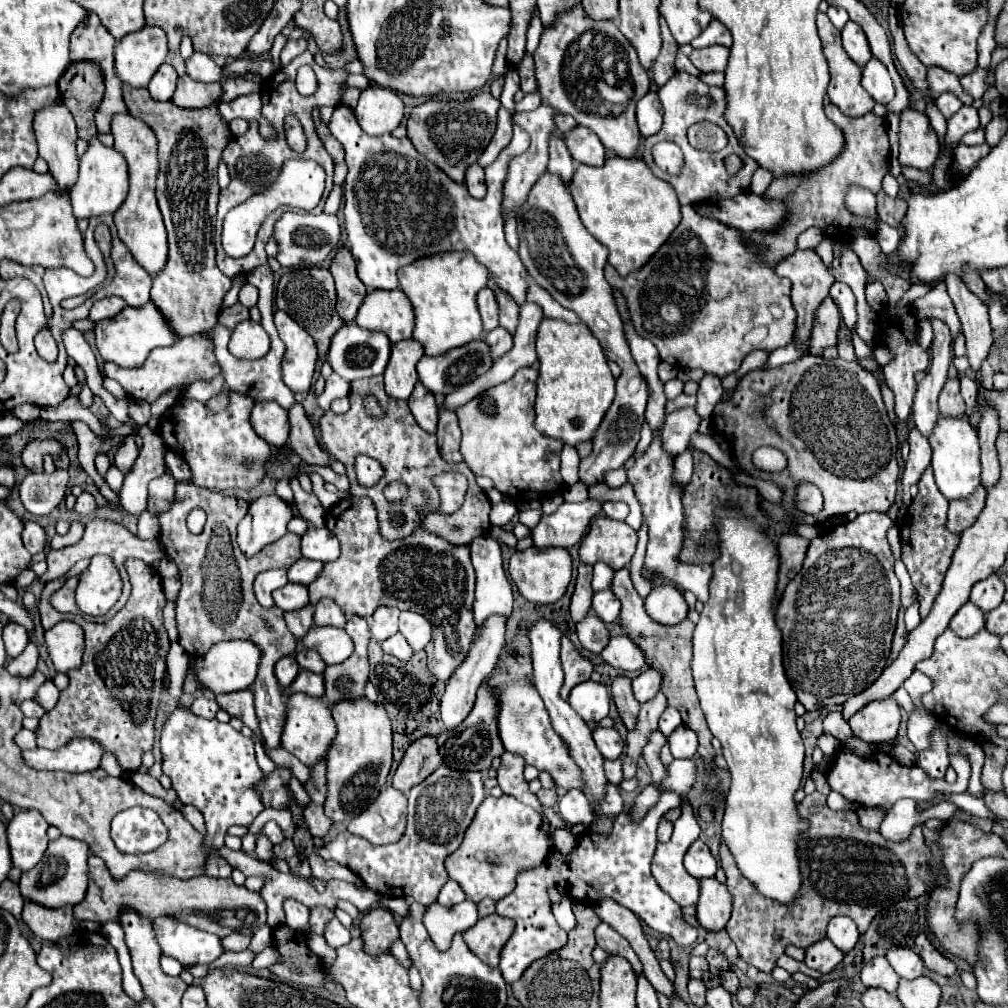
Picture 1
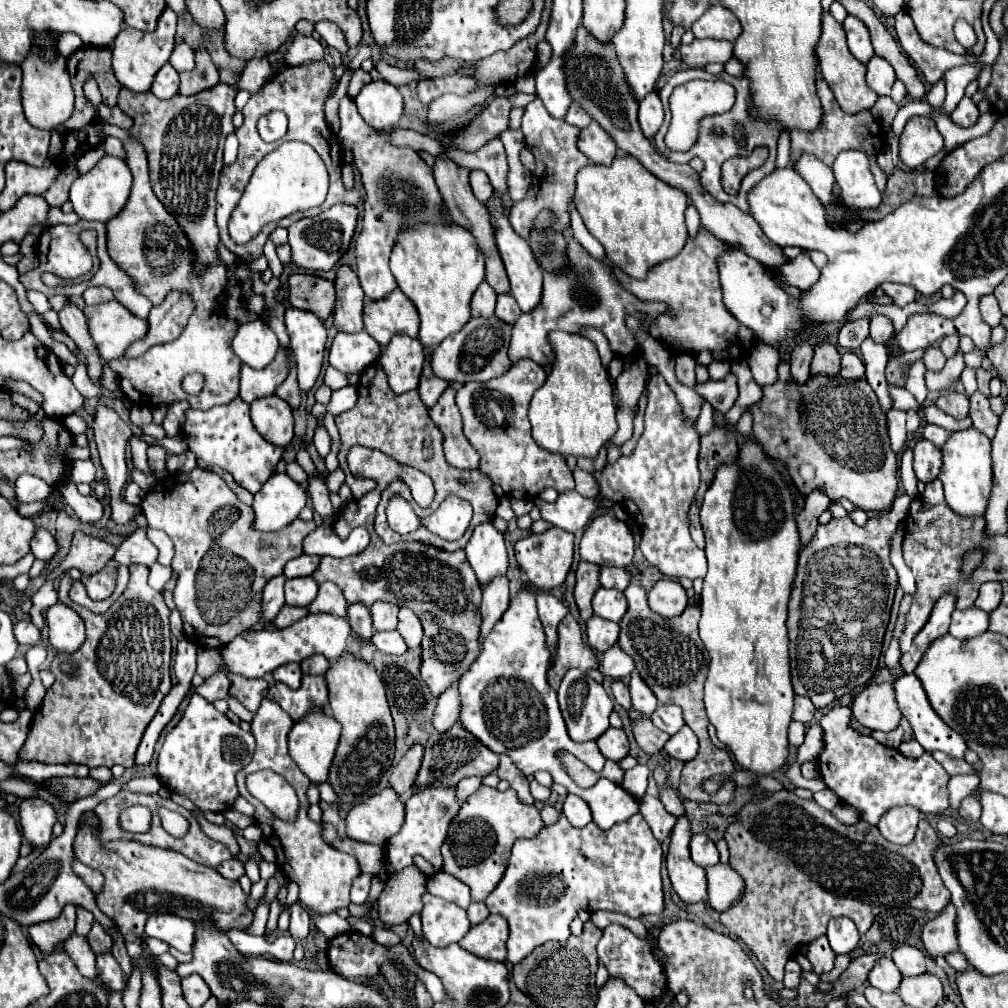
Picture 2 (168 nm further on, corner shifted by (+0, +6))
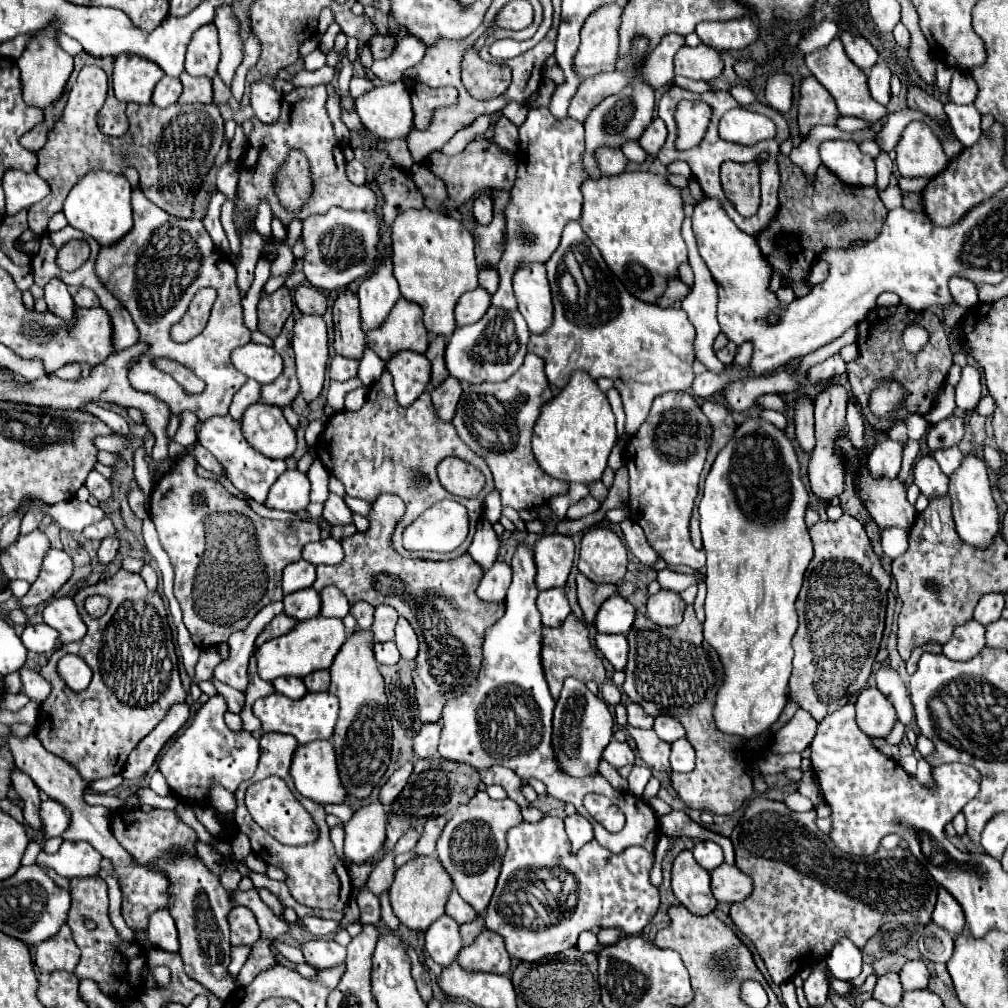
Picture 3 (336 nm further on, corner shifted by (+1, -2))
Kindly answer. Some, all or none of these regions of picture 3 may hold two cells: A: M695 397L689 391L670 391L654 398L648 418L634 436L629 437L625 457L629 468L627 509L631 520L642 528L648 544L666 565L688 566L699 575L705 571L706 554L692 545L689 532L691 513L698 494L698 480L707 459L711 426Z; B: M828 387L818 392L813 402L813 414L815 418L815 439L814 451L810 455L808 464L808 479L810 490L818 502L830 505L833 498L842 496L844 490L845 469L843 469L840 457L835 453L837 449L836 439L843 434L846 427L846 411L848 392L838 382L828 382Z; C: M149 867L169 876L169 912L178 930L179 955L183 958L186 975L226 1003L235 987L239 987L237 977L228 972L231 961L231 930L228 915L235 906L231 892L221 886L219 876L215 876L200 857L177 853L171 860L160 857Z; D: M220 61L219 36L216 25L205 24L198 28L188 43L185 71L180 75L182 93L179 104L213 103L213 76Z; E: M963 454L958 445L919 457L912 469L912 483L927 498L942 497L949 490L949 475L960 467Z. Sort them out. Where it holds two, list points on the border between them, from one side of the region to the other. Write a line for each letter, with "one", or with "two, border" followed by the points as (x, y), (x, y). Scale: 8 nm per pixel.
A: one
B: one
C: one
D: two, border (185, 71), (192, 75), (205, 76), (211, 79)
E: two, border (931, 453), (930, 455), (938, 466), (948, 475)

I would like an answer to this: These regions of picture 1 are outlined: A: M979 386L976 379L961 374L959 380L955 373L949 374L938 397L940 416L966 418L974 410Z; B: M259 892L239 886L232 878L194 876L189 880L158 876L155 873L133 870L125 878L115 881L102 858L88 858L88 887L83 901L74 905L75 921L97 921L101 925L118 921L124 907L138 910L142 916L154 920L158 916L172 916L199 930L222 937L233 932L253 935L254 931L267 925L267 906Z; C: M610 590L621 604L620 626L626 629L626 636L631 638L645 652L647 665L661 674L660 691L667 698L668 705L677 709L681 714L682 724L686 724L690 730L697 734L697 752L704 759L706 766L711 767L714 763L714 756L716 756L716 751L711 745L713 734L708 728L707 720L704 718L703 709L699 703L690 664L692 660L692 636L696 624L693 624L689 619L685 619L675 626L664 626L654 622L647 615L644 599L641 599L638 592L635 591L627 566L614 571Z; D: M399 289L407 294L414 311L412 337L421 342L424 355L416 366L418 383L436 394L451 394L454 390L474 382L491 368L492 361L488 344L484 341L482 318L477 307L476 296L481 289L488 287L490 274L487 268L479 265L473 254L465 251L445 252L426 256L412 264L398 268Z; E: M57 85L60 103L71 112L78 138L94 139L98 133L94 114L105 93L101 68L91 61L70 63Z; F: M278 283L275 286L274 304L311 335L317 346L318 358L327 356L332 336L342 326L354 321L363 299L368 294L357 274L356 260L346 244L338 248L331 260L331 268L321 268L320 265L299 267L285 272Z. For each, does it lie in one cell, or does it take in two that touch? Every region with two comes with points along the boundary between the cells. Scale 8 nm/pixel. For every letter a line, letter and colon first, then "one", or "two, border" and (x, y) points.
A: two, border (959, 379), (959, 392), (965, 404), (966, 414)
B: one
C: one
D: two, border (483, 340), (474, 339), (439, 355), (424, 355)
E: one
F: two, border (328, 269), (332, 275), (335, 287), (335, 307), (347, 322)

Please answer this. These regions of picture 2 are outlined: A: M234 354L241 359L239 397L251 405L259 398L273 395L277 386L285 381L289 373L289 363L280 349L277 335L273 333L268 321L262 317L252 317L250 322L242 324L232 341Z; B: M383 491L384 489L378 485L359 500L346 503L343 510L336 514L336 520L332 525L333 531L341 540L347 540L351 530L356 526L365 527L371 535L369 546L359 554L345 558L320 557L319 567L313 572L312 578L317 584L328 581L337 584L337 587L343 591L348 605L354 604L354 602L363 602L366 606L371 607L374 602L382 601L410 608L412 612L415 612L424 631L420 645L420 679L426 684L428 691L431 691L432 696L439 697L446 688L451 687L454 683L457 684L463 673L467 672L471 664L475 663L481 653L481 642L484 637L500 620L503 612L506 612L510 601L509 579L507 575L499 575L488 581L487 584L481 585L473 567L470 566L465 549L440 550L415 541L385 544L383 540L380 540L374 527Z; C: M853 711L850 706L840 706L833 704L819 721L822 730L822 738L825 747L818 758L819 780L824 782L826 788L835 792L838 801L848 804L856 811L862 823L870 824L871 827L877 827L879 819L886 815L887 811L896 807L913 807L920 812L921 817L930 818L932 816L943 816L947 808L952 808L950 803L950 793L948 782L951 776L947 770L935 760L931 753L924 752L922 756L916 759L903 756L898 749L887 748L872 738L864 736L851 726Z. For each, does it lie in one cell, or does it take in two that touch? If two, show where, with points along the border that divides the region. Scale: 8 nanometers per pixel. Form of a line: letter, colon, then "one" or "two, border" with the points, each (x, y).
A: two, border (280, 349), (274, 358), (260, 369), (242, 364)
B: two, border (482, 585), (479, 604), (479, 612), (481, 614), (479, 639), (481, 641)
C: one

